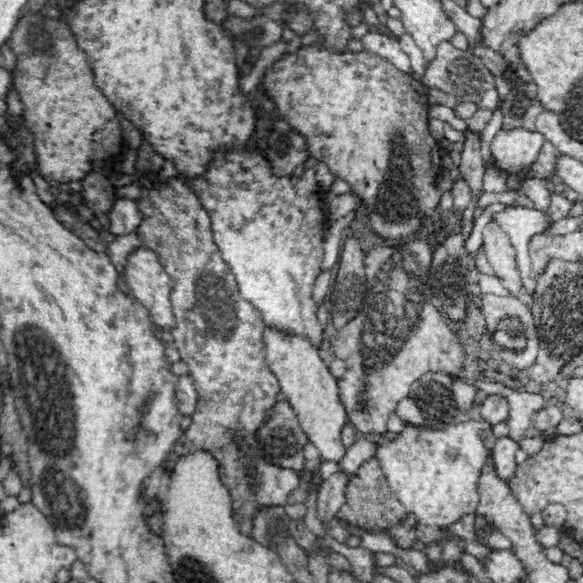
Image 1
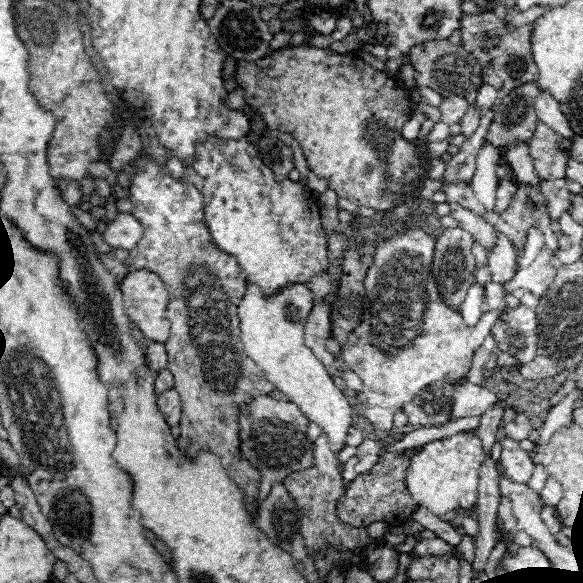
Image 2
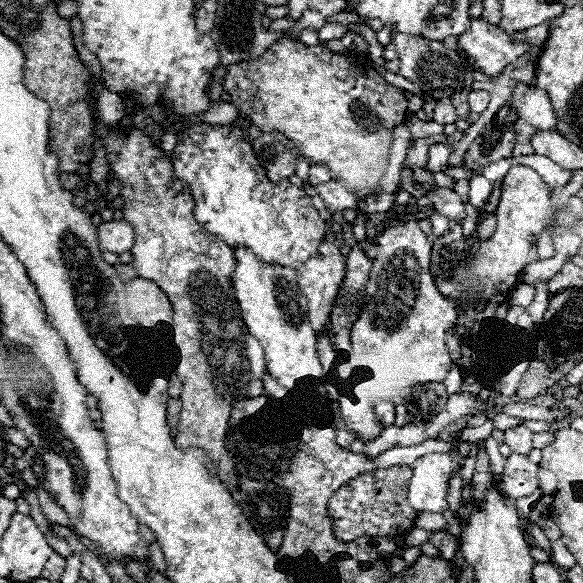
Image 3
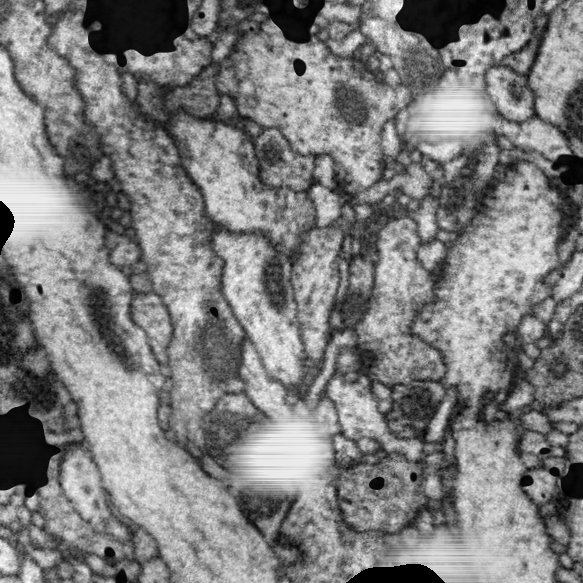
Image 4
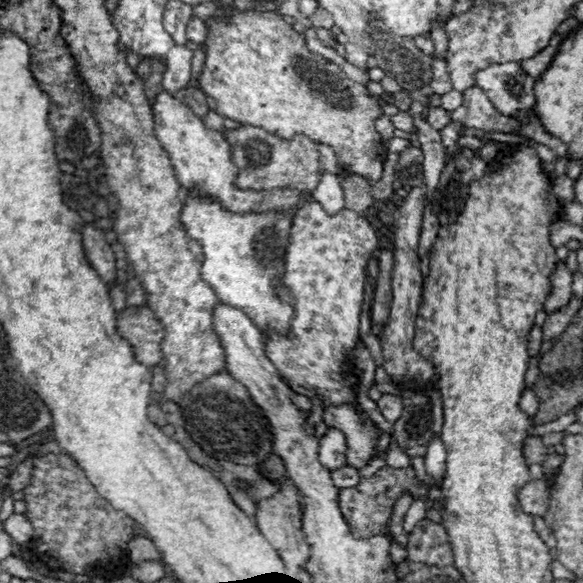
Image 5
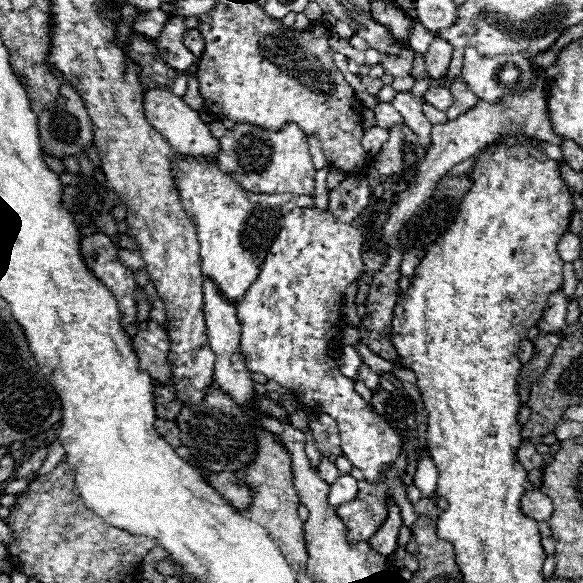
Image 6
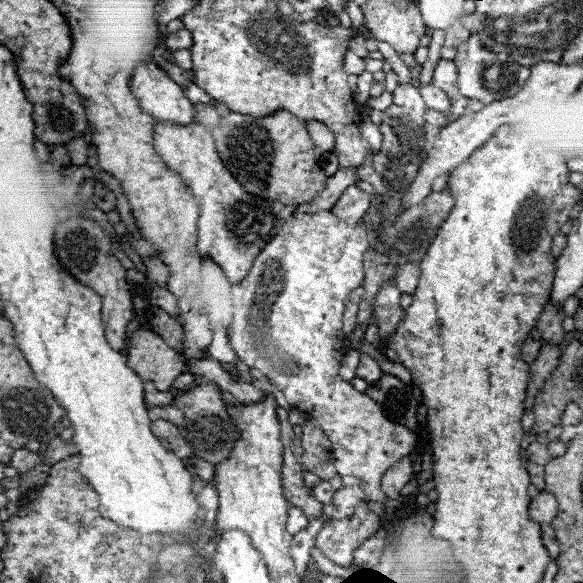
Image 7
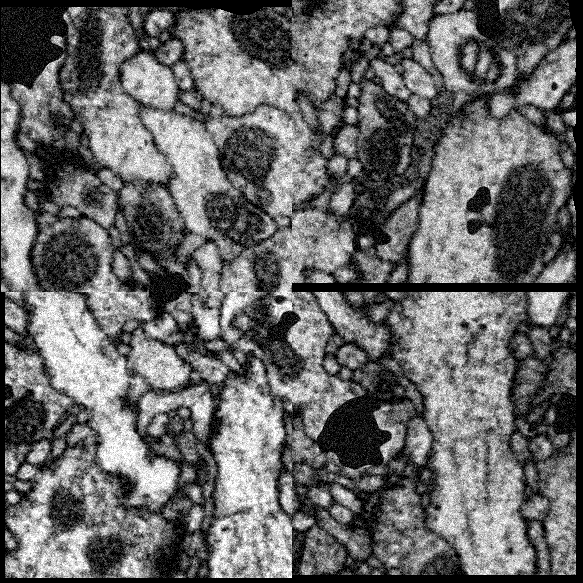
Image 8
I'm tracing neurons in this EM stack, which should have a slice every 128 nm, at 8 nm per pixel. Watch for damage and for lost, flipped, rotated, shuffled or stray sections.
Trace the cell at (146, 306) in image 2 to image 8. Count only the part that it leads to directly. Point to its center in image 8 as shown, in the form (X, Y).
(158, 363)

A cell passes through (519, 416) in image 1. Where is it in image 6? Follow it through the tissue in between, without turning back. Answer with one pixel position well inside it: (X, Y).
(531, 460)

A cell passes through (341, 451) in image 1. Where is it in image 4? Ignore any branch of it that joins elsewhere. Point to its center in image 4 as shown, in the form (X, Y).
(256, 280)

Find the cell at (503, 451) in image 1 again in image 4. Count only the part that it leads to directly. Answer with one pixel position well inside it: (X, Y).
(540, 485)

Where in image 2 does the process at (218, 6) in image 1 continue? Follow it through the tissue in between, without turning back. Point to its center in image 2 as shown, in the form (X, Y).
(208, 7)

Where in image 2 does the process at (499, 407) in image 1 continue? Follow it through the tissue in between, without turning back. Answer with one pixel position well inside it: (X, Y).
(489, 426)

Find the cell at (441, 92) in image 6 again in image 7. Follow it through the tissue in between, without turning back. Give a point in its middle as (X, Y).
(438, 102)

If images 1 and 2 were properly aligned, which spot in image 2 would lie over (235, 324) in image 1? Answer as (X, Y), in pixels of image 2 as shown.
(224, 318)

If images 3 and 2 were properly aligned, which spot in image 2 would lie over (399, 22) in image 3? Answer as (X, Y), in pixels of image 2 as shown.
(400, 22)

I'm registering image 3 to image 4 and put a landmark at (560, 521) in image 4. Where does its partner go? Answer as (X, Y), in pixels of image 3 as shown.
(545, 524)

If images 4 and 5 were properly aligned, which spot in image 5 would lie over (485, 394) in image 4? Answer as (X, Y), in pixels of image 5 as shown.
(485, 401)

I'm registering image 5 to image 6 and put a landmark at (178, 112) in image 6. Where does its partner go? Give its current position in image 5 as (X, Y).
(175, 108)

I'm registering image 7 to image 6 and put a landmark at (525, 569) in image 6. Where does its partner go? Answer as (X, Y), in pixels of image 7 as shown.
(529, 568)

